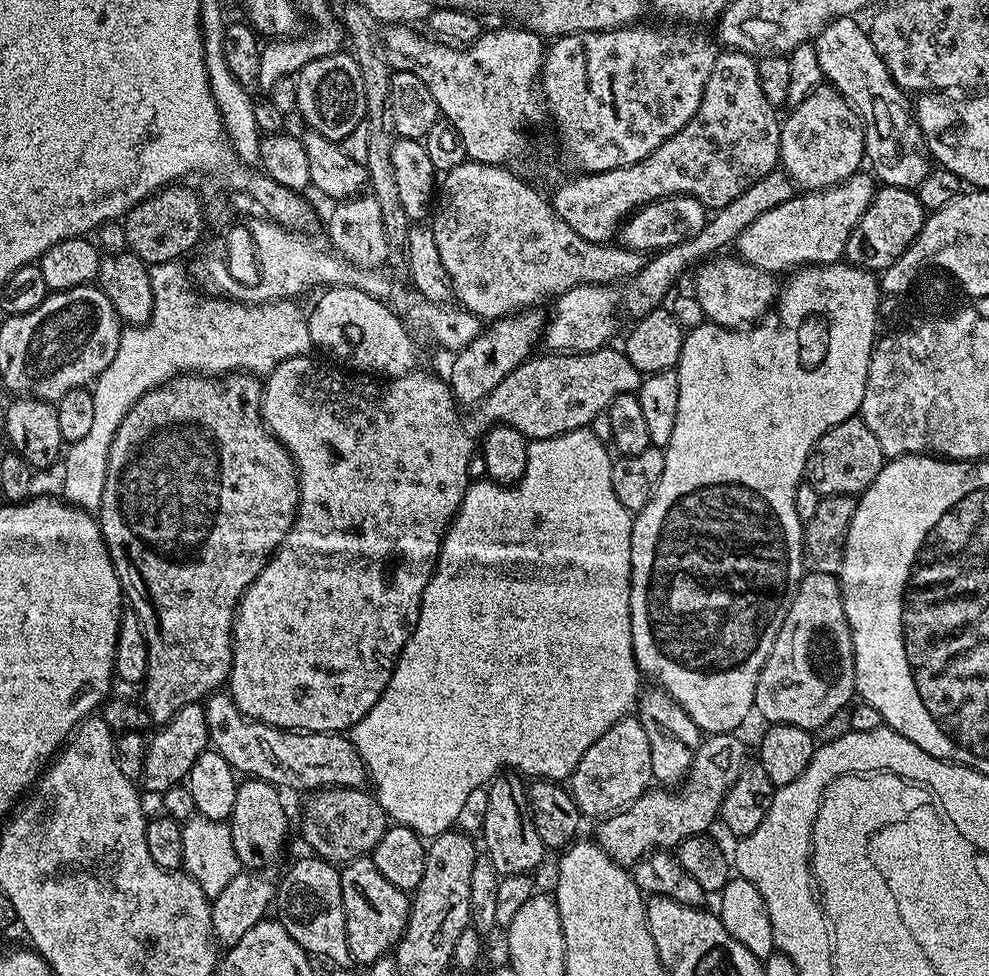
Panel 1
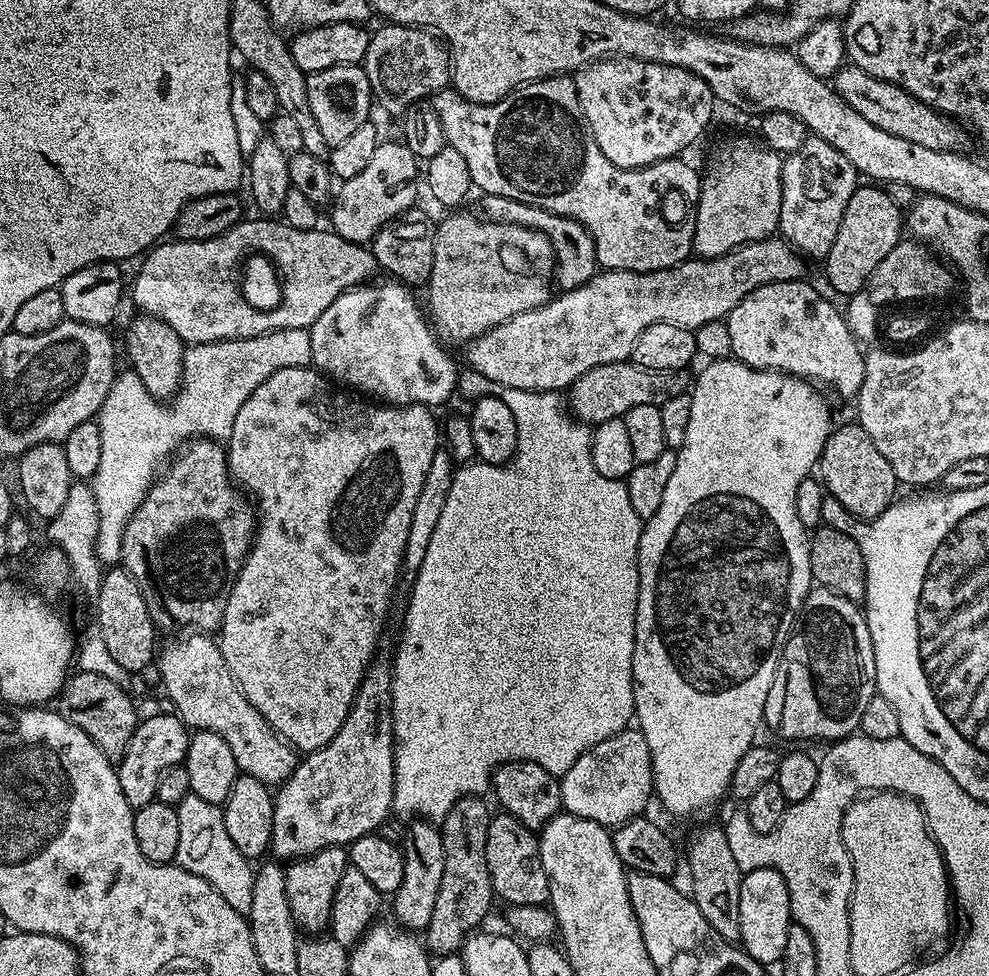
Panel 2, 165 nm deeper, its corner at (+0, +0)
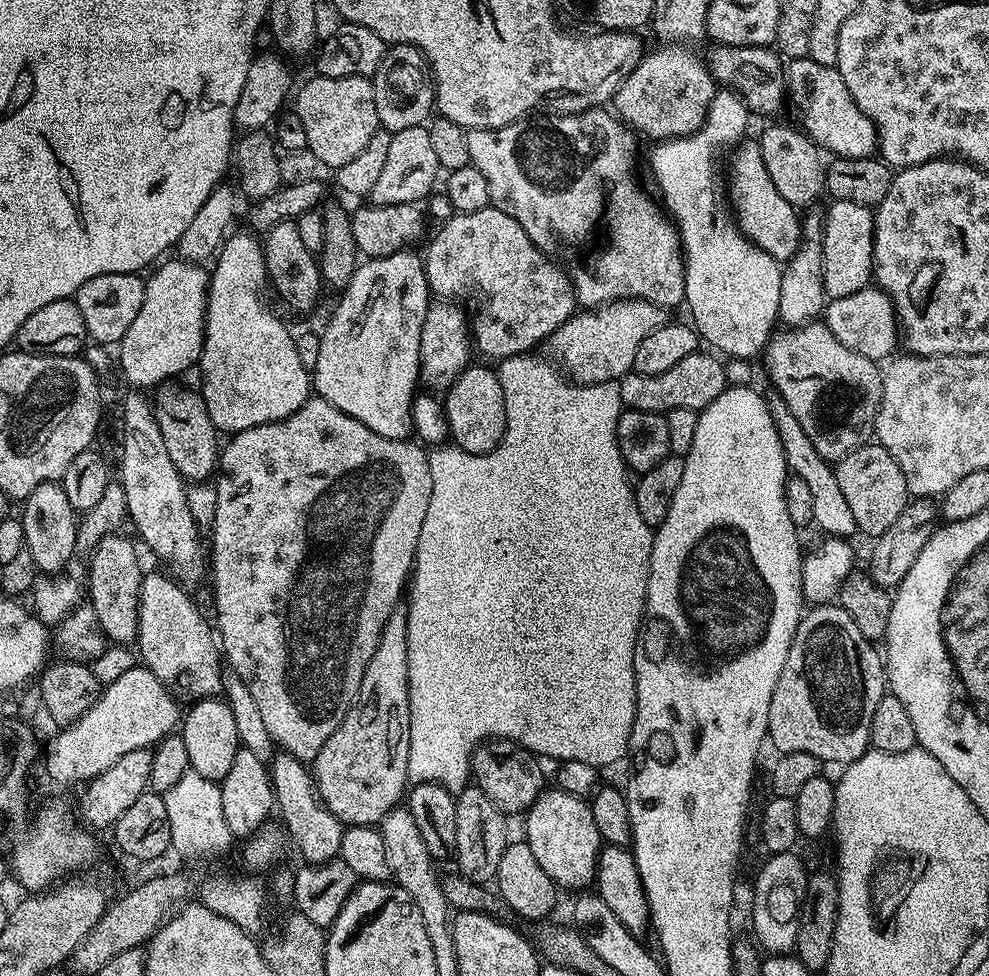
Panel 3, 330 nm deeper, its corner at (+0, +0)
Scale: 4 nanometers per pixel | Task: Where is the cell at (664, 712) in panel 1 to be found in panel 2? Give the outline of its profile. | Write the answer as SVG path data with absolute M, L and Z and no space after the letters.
M723 827L700 828L692 836L688 844L688 876L692 879L690 895L702 910L702 918L714 926L714 930L722 938L733 942L740 939L738 926L738 894L740 893L741 872L738 862L734 862L734 854L726 843Z

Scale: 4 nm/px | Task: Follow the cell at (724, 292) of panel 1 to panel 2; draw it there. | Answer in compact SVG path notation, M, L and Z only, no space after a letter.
M779 280L746 294L726 317L731 355L751 368L787 372L825 389L833 388L840 396L855 398L864 377L861 341L850 330L845 313L806 281Z

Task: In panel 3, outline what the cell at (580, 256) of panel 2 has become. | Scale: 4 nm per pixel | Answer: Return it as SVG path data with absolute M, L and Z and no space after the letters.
M491 206L482 210L474 210L473 212L456 212L449 215L443 221L444 224L436 232L436 237L428 244L428 253L423 253L424 273L428 279L428 287L433 297L439 298L444 302L468 300L472 296L472 292L476 292L476 296L480 299L480 305L476 308L476 317L473 315L470 320L470 335L474 341L474 348L477 353L480 352L484 356L493 356L496 362L506 359L507 356L523 356L531 353L532 348L536 348L545 343L548 337L554 334L554 330L558 330L573 314L577 311L576 292L572 289L572 277L567 271L564 272L559 268L555 259L549 258L536 243L526 234L526 230L522 230L522 226L518 226L518 222L514 222L514 218L510 218L510 214L506 214L502 210Z

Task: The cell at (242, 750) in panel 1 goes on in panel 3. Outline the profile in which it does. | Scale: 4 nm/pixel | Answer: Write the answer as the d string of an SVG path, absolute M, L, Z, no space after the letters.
M149 571L140 587L140 605L138 606L138 634L136 644L140 648L143 667L148 668L162 683L181 688L193 701L216 698L224 691L225 669L222 667L222 652L211 623L204 621L196 604L184 592L185 589L171 575Z

